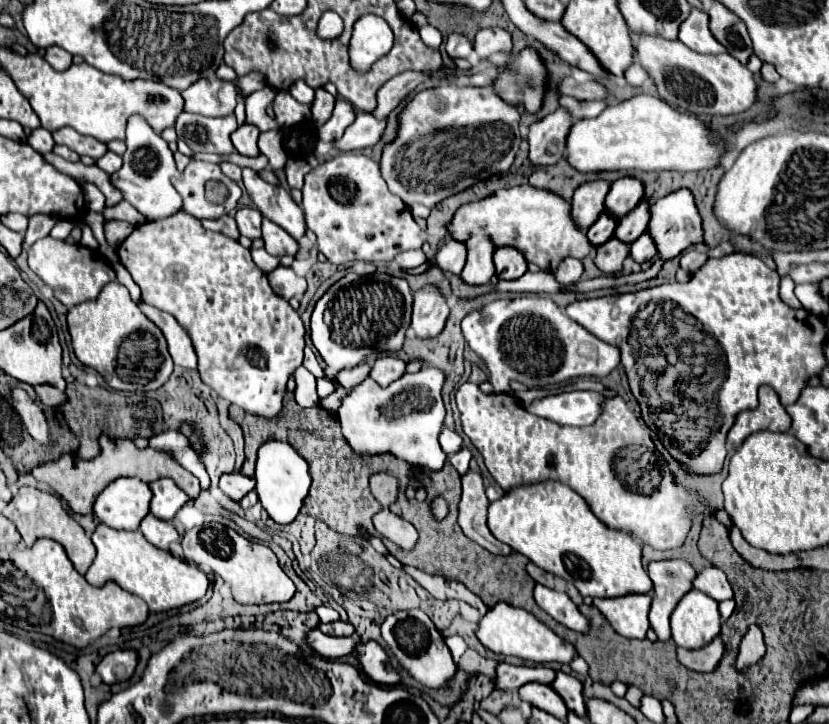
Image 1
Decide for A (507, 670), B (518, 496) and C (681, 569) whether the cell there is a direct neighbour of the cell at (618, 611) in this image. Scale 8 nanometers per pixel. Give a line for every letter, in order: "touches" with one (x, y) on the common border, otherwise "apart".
A: apart
B: touches (622, 596)
C: touches (649, 609)

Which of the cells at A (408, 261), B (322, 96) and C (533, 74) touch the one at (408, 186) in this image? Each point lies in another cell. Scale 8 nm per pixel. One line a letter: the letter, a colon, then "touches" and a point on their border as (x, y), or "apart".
A: apart
B: apart
C: touches (503, 97)

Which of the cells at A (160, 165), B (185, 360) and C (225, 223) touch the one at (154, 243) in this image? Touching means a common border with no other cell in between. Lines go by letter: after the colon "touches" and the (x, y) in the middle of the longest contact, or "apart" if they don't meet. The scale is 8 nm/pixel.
A: touches (165, 217)
B: touches (179, 324)
C: touches (217, 232)

